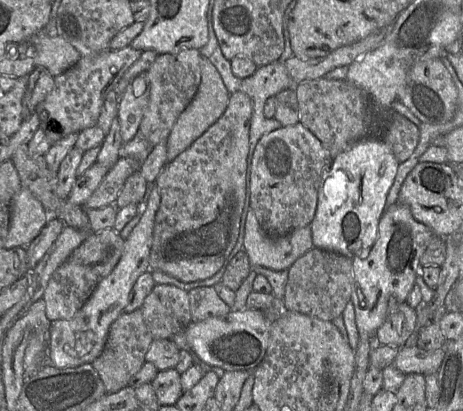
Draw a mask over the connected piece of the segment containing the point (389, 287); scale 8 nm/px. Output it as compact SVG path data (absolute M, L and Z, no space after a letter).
M397 202L388 208L378 224L378 236L368 255L354 257L353 286L351 301L354 306L355 322L359 334L373 337L384 323L389 302L404 303L415 286L420 271L420 259L429 243L436 235L419 223L410 209Z

